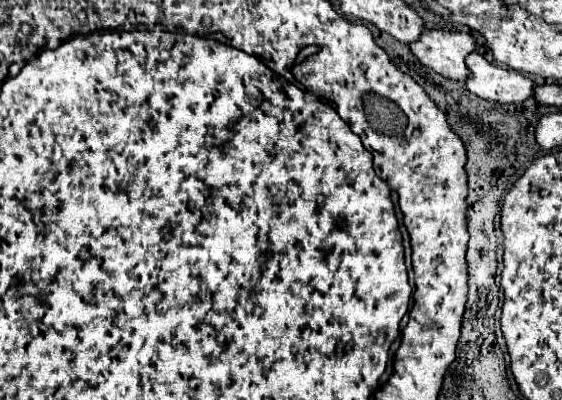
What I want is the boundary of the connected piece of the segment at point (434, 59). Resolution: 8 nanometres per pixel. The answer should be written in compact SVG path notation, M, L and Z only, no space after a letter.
M428 30L418 42L412 42L410 48L412 54L434 72L452 80L470 78L470 70L464 62L466 56L476 50L476 42L470 34Z

